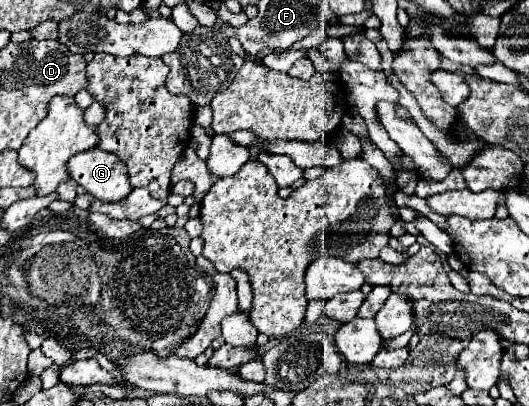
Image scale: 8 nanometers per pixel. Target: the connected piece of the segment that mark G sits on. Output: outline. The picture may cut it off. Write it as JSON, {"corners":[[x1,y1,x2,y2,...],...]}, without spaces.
{"corners":[[97,147,73,155,65,167,71,179,101,201,121,201,131,191,125,163]]}

